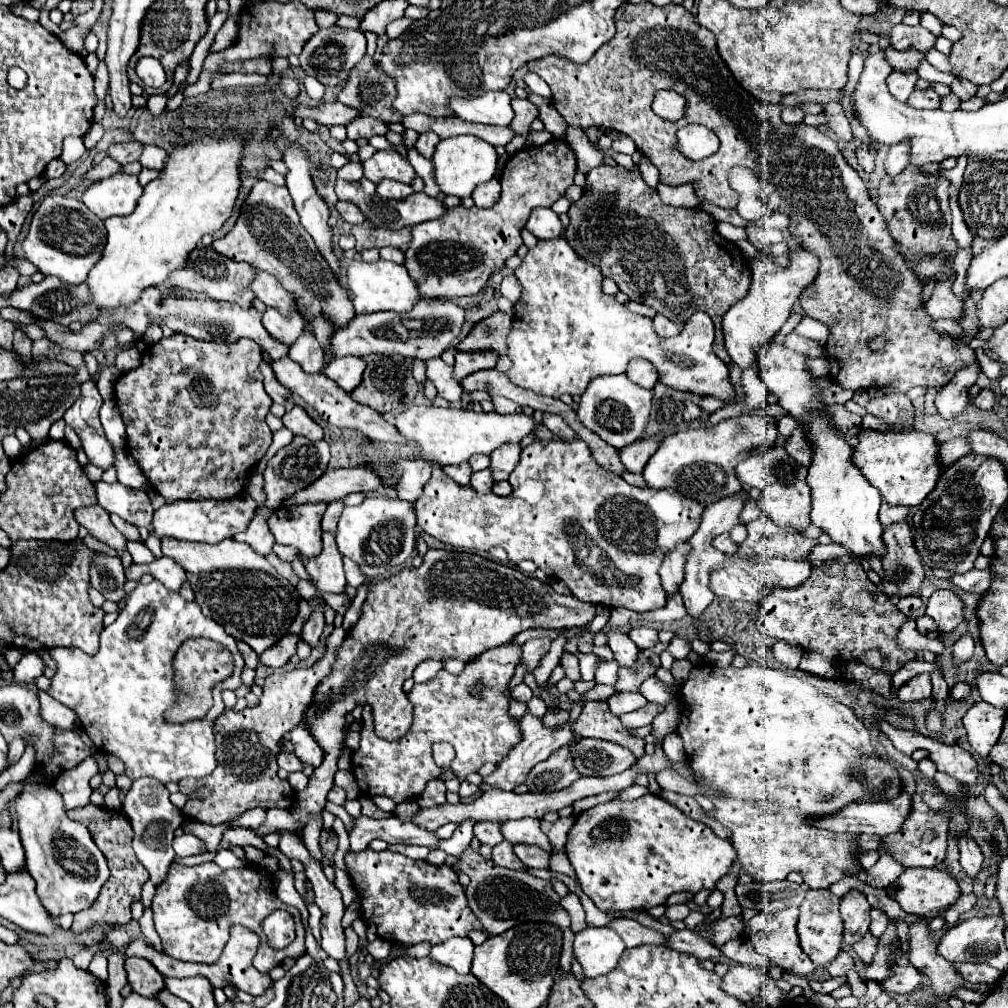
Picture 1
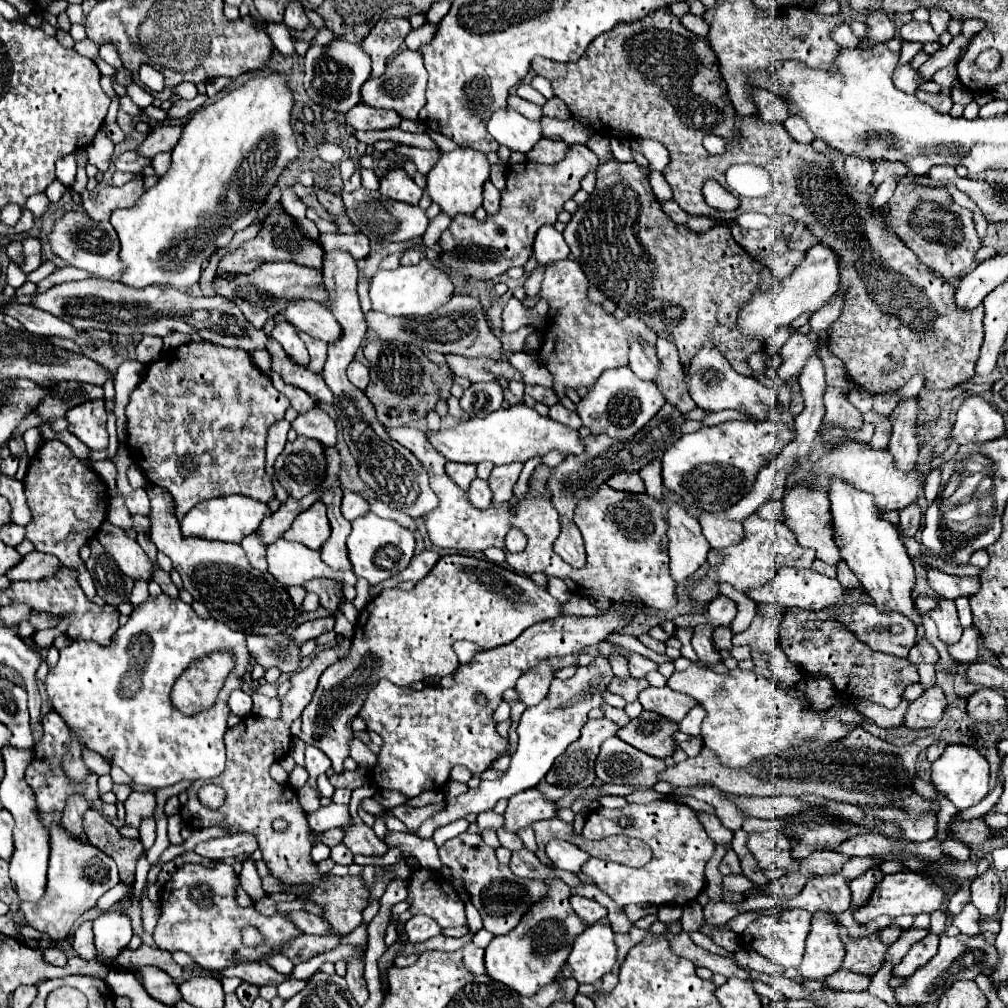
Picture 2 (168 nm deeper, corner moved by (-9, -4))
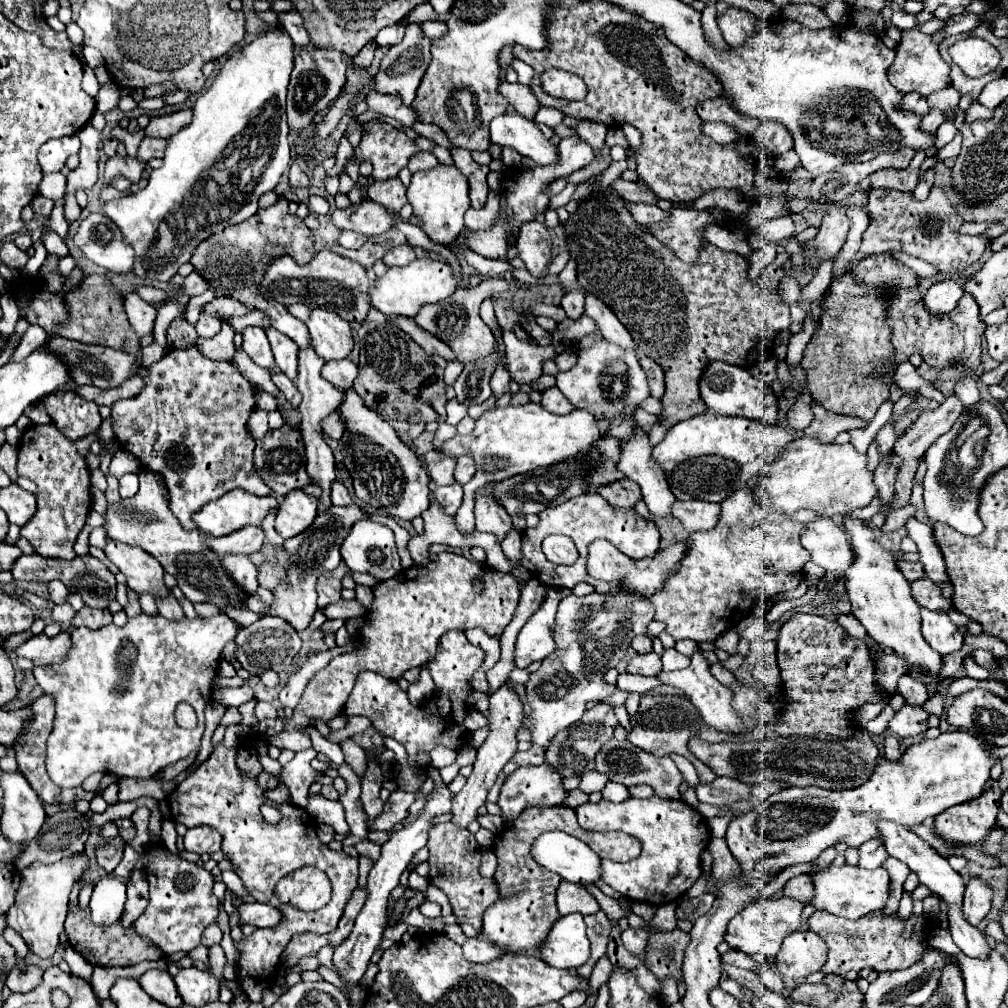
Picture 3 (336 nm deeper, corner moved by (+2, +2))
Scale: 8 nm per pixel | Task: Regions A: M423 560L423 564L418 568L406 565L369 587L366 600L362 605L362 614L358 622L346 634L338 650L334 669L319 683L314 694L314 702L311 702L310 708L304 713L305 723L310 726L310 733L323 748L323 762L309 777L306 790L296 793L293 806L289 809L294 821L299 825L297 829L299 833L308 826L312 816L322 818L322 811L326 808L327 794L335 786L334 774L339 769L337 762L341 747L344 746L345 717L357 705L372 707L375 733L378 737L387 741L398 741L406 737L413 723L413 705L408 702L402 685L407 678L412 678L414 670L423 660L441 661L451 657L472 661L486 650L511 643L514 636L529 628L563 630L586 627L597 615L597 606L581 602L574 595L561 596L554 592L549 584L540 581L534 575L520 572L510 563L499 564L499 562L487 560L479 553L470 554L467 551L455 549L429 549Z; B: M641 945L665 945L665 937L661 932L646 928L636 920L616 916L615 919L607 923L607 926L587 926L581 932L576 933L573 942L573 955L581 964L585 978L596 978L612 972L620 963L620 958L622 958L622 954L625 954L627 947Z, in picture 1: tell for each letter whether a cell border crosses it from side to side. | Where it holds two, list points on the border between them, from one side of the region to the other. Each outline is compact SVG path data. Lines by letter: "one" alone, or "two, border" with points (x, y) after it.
A: one
B: two, border (606, 927), (611, 928), (626, 947)

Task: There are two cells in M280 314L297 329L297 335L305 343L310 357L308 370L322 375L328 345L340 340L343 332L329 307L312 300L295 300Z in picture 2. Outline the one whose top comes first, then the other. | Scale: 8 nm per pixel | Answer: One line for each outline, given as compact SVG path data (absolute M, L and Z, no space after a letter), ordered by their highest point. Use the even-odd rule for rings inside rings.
M295 300L280 313L297 330L309 334L312 338L328 344L340 340L343 330L330 312L329 307L312 300Z
M297 330L297 335L305 343L305 347L308 350L310 361L308 370L314 372L314 374L322 375L324 370L325 361L328 356L328 343L317 338L312 338L309 334L302 330Z

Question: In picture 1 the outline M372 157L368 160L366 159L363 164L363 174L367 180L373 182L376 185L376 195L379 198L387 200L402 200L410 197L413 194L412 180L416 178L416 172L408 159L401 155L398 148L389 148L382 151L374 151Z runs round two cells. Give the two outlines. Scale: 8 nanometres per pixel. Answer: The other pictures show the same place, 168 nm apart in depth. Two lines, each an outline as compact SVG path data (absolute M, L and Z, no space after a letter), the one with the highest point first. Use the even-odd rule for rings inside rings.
M389 148L382 151L374 151L372 157L366 159L363 164L363 174L367 180L378 185L384 180L394 180L402 184L412 184L416 178L416 172L408 159L401 155L398 148Z
M384 180L376 185L376 195L384 199L384 201L406 199L410 197L410 194L413 194L412 186L409 184L402 184L402 182Z

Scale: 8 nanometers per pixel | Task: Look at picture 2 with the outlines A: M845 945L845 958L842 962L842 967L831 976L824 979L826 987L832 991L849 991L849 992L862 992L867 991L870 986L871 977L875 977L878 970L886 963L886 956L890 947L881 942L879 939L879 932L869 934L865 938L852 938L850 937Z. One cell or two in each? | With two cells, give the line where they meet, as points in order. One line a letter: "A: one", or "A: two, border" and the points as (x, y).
A: two, border (842, 967), (853, 972), (865, 973), (870, 977)

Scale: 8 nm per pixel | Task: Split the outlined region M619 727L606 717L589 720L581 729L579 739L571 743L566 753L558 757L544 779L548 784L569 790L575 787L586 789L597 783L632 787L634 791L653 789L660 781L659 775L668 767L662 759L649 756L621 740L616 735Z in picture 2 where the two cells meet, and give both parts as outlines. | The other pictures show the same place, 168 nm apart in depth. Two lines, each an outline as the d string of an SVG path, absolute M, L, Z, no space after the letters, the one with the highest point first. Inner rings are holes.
M606 717L589 720L581 729L579 739L558 757L544 779L548 784L569 790L596 785L595 762L600 747L604 740L616 735L619 727Z
M617 735L607 738L595 762L597 783L632 787L634 791L653 789L659 775L667 770L662 759L633 748Z

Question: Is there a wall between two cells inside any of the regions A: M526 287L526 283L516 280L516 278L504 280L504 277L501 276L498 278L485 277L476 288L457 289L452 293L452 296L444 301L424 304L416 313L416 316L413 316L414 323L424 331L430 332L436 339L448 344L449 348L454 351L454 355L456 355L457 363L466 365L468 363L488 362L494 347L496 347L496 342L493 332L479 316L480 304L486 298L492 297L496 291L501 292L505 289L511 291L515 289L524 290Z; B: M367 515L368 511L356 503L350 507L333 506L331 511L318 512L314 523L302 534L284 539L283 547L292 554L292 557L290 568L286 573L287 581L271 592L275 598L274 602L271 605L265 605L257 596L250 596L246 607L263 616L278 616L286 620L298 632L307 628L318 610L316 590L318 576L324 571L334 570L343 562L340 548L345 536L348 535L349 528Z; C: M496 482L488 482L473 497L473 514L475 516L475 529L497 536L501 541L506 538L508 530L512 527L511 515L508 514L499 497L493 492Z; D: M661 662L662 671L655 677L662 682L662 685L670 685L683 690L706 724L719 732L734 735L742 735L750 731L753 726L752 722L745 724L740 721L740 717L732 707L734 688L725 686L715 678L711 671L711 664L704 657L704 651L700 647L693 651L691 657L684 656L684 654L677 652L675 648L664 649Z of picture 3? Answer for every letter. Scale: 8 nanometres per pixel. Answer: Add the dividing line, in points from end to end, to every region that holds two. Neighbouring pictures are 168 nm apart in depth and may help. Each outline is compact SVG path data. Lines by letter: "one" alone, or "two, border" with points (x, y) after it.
A: one
B: one
C: one
D: two, border (691, 657), (690, 662), (683, 669), (662, 671)

